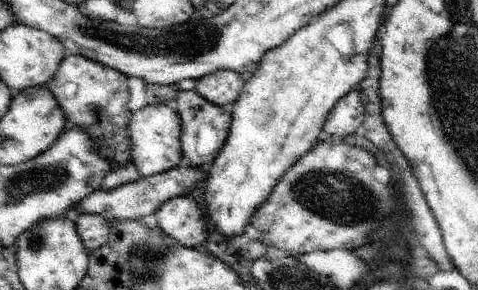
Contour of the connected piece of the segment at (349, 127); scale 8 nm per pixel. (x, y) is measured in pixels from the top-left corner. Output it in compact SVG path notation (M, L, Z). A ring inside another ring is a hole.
M352 88L346 96L342 96L336 106L328 113L322 130L330 136L339 134L348 136L348 134L358 133L359 128L364 122L365 108L360 93L357 88Z

